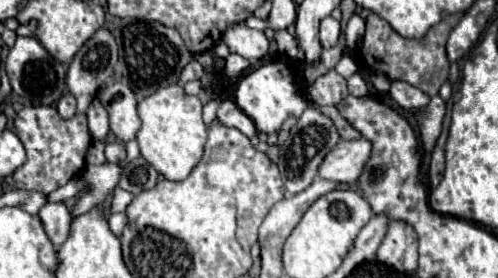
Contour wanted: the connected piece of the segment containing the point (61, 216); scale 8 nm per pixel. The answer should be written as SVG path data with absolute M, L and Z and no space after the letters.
M48 202L40 208L38 218L48 234L48 238L52 240L54 246L60 246L70 232L70 212L66 208L66 204L62 202Z

